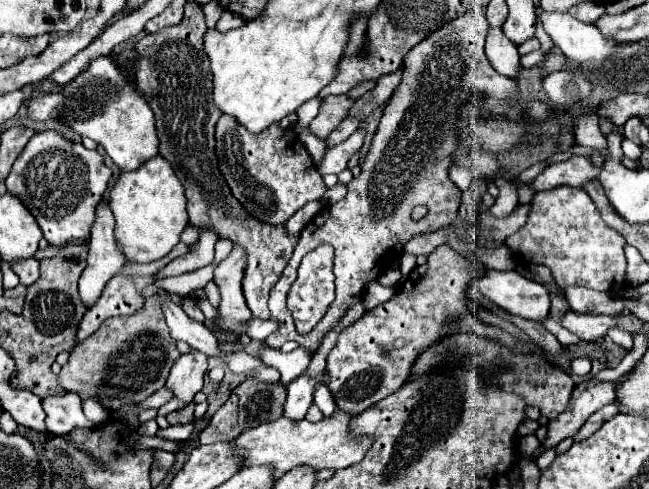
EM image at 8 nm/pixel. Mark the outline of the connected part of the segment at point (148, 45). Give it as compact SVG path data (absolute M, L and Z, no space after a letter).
M187 1L183 25L167 27L163 33L145 35L135 47L135 51L141 55L137 61L137 89L145 95L151 111L155 113L159 155L173 165L175 175L179 181L183 181L189 221L203 229L215 229L219 237L229 237L233 243L239 243L247 251L243 293L253 317L269 319L269 291L283 275L299 235L287 235L283 225L271 227L251 217L231 195L221 171L217 169L213 135L221 113L213 105L209 59L203 51L205 31L207 25L203 5Z

